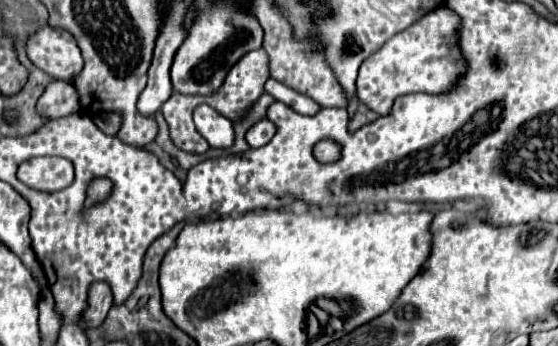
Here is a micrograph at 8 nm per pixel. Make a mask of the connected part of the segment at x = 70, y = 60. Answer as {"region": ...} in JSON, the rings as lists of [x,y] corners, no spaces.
{"region":[[[45,27],[31,37],[29,57],[39,69],[53,77],[77,77],[79,61],[83,61],[75,39],[51,27]]]}

